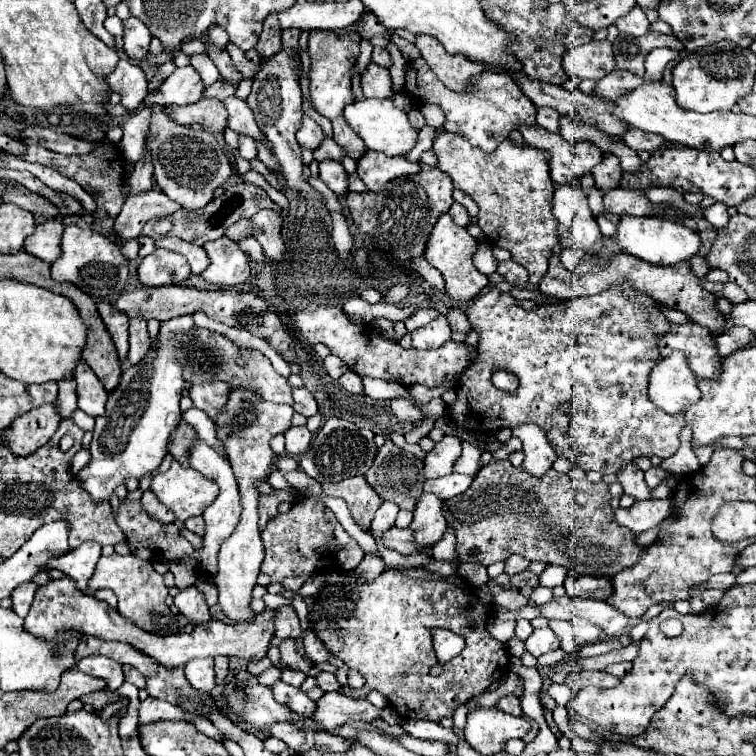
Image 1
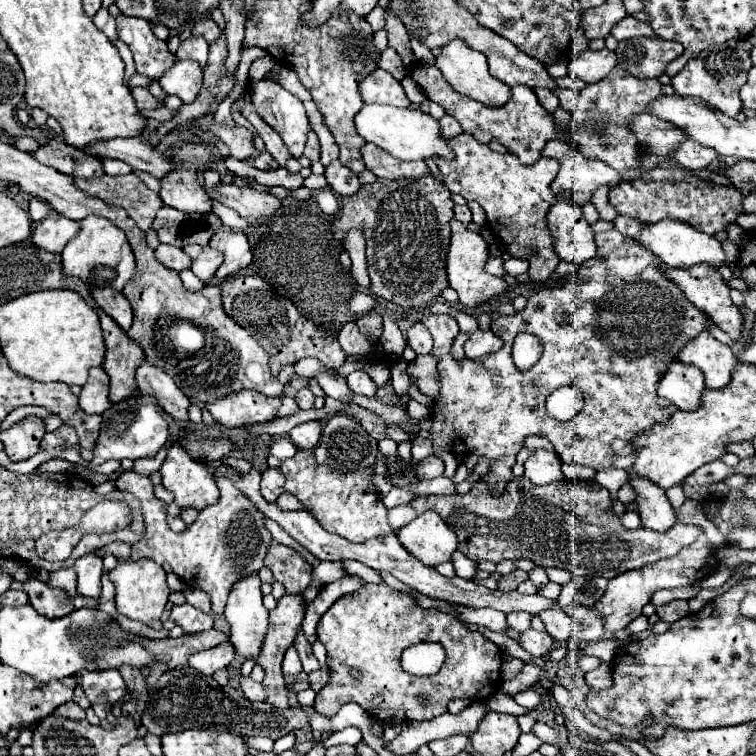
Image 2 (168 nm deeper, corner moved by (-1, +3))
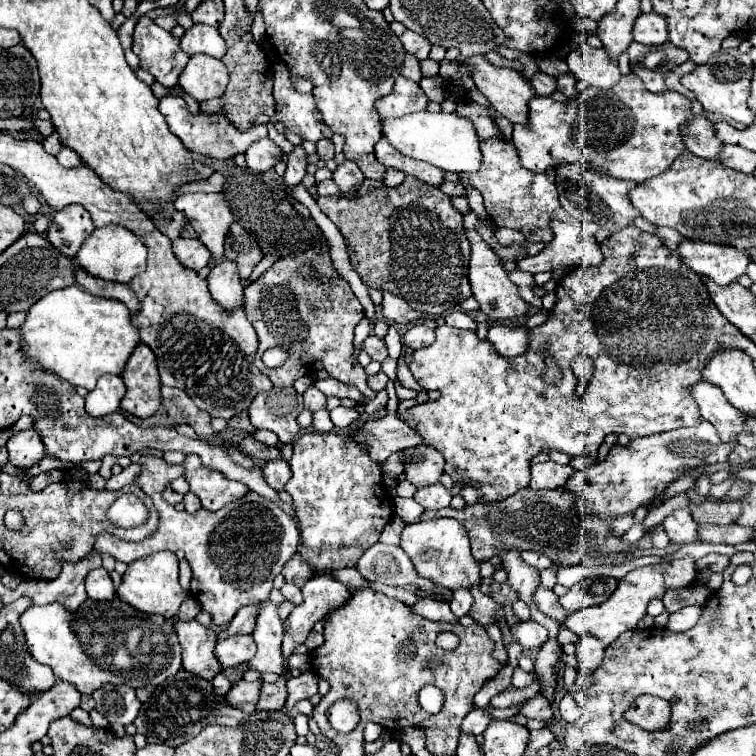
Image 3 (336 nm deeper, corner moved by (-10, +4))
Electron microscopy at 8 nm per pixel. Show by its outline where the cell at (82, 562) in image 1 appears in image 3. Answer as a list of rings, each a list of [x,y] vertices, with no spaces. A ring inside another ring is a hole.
[[[104,567],[92,569],[86,577],[86,593],[94,601],[110,601],[114,597],[114,585]]]

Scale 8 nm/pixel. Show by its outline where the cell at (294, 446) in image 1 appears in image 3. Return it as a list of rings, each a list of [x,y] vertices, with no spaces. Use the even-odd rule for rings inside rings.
[[[320,409],[320,411],[314,413],[314,417],[312,417],[312,429],[318,431],[318,433],[330,433],[334,429],[334,425],[332,425],[330,415],[328,415],[326,409]]]

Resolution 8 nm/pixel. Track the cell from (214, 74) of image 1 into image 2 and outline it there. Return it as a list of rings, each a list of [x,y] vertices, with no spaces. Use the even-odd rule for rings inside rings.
[[[191,36],[187,40],[183,40],[175,52],[175,56],[179,60],[183,58],[191,58],[191,60],[197,60],[201,66],[207,64],[207,54],[209,54],[209,44],[203,36]]]

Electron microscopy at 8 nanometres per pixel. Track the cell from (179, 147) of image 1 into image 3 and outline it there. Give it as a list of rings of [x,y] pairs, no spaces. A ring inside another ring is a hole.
[[[186,193],[174,201],[176,209],[192,223],[200,241],[214,257],[224,255],[224,237],[234,223],[232,211],[222,193]]]

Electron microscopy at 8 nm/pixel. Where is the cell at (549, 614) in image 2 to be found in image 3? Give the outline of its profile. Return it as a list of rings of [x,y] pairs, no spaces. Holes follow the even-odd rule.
[[[538,587],[538,589],[536,589],[536,595],[534,595],[534,603],[536,603],[536,607],[538,607],[544,615],[548,615],[548,617],[552,617],[554,621],[558,621],[560,625],[564,625],[568,613],[566,613],[564,607],[558,603],[558,597],[554,595],[552,589]]]

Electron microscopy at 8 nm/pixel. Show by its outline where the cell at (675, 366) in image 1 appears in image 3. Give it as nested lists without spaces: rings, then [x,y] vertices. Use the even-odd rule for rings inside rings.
[[[698,381],[690,387],[690,395],[700,409],[700,415],[718,429],[718,435],[724,441],[732,441],[740,435],[744,429],[744,415],[724,399],[724,393],[716,385]]]

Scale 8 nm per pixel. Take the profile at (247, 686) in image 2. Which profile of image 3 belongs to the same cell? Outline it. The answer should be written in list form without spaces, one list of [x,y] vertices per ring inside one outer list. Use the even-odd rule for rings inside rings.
[[[240,679],[232,685],[232,691],[228,691],[228,703],[234,707],[240,707],[242,711],[256,711],[256,703],[260,697],[260,685],[262,681],[246,681]]]

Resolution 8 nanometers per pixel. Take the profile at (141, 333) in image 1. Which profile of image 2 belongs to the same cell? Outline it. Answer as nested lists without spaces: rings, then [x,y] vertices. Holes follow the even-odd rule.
[[[147,360],[137,368],[137,384],[139,392],[147,392],[147,396],[155,396],[159,408],[169,414],[173,420],[189,422],[189,398],[175,386],[175,382],[157,366]]]

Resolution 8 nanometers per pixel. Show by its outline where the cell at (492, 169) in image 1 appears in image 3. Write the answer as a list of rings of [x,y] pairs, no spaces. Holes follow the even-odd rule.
[[[502,139],[480,141],[480,151],[484,155],[482,167],[476,173],[460,173],[460,183],[482,193],[486,211],[494,225],[516,229],[528,241],[552,241],[552,229],[548,223],[554,219],[558,209],[562,209],[562,205],[550,173],[534,173],[524,169],[514,143]]]

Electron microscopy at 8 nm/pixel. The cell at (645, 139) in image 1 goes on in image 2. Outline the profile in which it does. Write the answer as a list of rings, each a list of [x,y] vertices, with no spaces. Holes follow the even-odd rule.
[[[687,140],[673,156],[675,162],[691,170],[707,168],[715,158],[719,158],[719,154],[713,148],[703,148],[701,144],[695,144],[695,140]]]

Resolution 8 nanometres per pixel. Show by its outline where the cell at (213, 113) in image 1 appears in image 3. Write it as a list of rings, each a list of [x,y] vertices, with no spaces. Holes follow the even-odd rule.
[[[264,137],[264,139],[256,141],[244,155],[246,155],[248,169],[252,169],[252,171],[268,171],[280,161],[282,151],[268,137]]]

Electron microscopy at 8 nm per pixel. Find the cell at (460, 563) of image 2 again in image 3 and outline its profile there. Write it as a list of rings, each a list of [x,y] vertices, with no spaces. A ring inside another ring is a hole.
[[[474,585],[470,593],[474,597],[474,605],[472,605],[474,621],[480,623],[480,625],[492,625],[494,623],[494,613],[500,609],[500,605],[490,595],[484,595],[480,591],[480,585]]]

